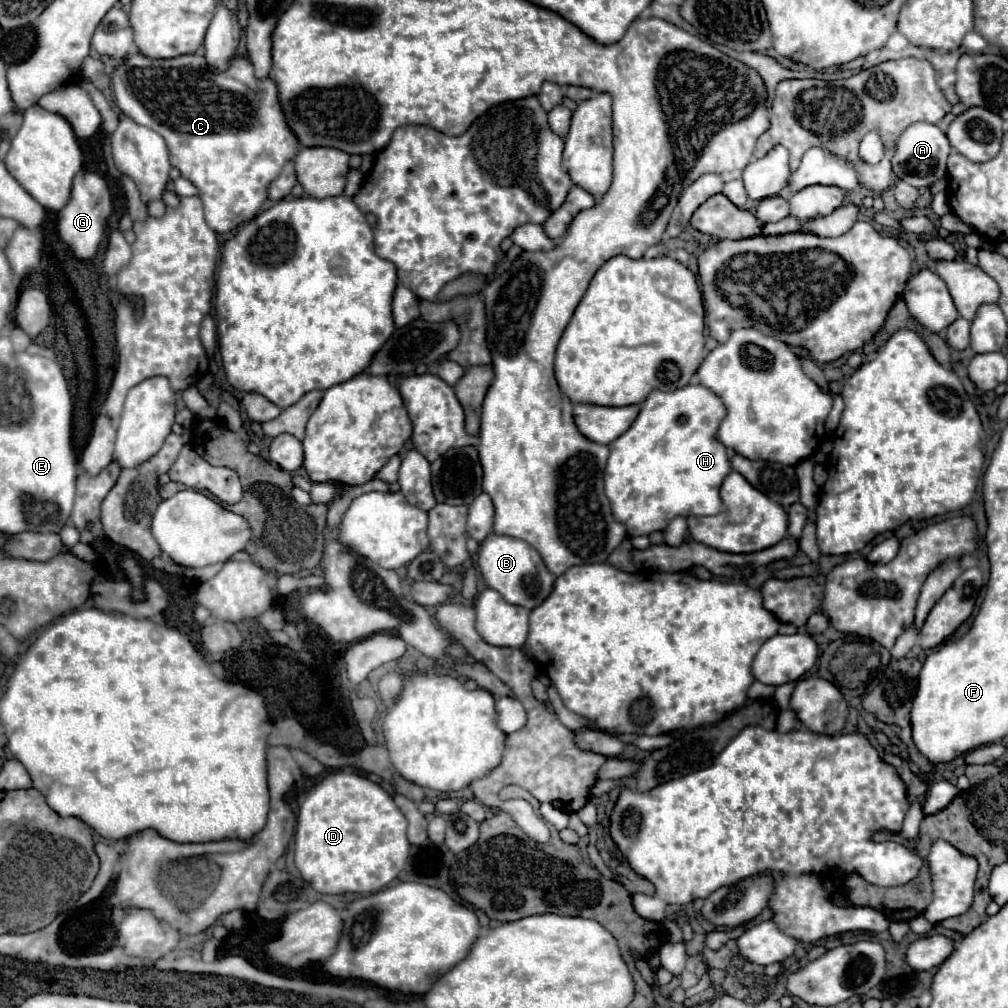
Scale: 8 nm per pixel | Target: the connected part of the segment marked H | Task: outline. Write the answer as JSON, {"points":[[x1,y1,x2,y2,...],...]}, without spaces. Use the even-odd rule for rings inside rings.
{"points":[[699,384,697,386,683,386,683,388,673,390,673,392,653,390,647,396,647,400,641,404,641,412,639,412,637,420,631,424,631,428,609,444,609,458,607,458,607,466,605,466,605,496,611,502,611,510,613,510,615,520,623,522,627,528,631,528,631,530,627,530,629,538,641,536,641,534,651,534,655,530,665,530,667,524,677,516,685,516,685,518,687,516,711,516,711,514,719,514,721,510,725,510,725,506,721,506,723,500,719,496,719,488,721,488,725,476,731,472,731,464,729,464,727,448,715,438,715,430,719,428,719,422,723,420,723,414,727,414,723,410,723,402,719,402,719,396,711,394,711,390,707,390,705,386,699,386]]}

